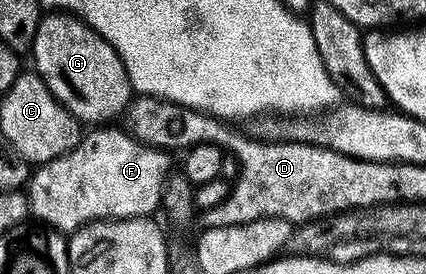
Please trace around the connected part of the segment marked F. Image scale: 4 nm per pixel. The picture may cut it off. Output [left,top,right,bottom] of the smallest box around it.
[27,124,171,232]

